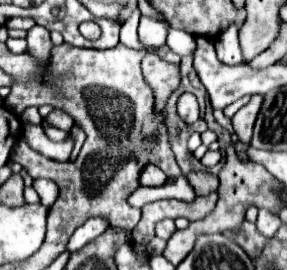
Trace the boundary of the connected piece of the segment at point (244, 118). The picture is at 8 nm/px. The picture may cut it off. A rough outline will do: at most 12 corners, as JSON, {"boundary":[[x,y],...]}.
{"boundary":[[252,96],[232,118],[240,142],[250,144],[262,96]]}

